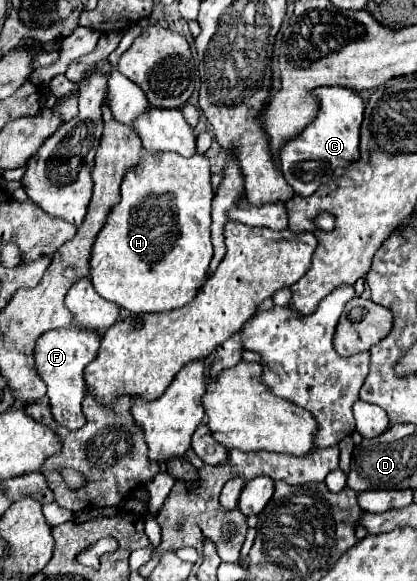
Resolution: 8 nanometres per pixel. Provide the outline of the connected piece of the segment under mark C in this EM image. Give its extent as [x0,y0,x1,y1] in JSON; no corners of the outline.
[280,87,364,197]

